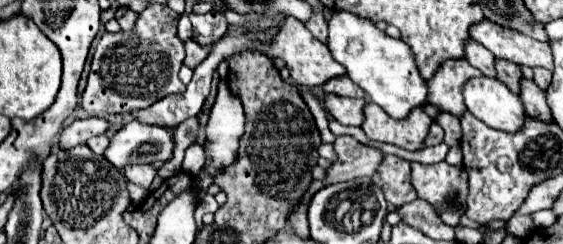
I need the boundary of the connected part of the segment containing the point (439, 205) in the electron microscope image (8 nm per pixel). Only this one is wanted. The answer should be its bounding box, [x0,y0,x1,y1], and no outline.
[412,162,468,226]

